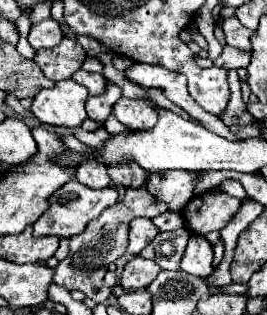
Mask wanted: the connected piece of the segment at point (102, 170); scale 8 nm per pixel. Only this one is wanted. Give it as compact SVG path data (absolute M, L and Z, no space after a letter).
M86 161L84 165L80 165L76 171L76 179L90 189L104 189L110 185L108 169L96 161Z

